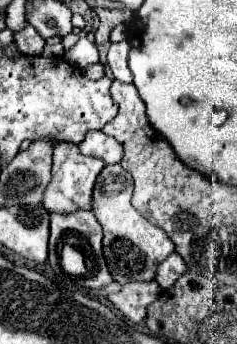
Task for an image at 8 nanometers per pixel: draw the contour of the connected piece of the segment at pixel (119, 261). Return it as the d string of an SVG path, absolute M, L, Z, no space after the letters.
M121 164L105 166L95 182L93 190L93 214L103 226L103 252L109 272L115 282L127 284L131 280L153 280L157 266L175 252L171 238L157 226L153 226L145 216L141 216L131 204L133 178Z

